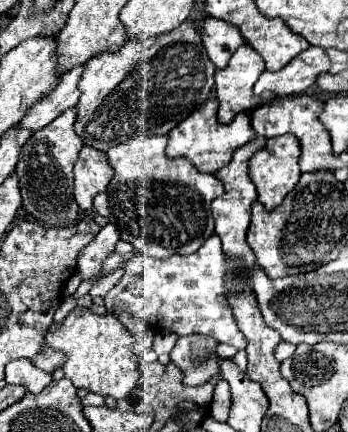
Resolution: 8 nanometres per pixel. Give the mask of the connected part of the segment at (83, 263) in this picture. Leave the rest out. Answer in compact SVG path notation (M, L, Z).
M108 223L82 249L82 253L78 257L78 273L84 271L84 277L80 275L82 281L92 281L92 279L98 279L102 275L102 263L106 261L108 255L114 253L116 241L118 241L118 231L112 223Z

